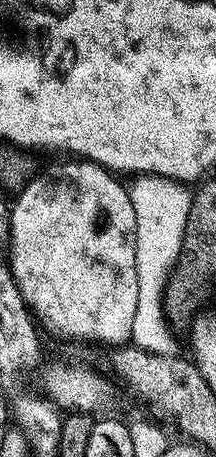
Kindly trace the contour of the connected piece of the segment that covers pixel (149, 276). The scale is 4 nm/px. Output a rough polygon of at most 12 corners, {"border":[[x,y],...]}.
{"border":[[141,176],[138,300],[131,342],[155,355],[179,347],[163,292],[180,254],[192,193]]}

